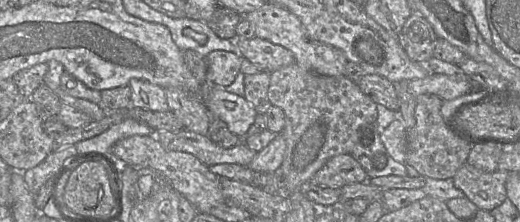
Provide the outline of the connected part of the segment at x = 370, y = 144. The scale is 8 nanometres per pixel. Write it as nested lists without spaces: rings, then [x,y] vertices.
[[[375,123],[360,128],[350,155],[360,163],[369,178],[408,175],[405,164],[397,162],[388,154]]]

